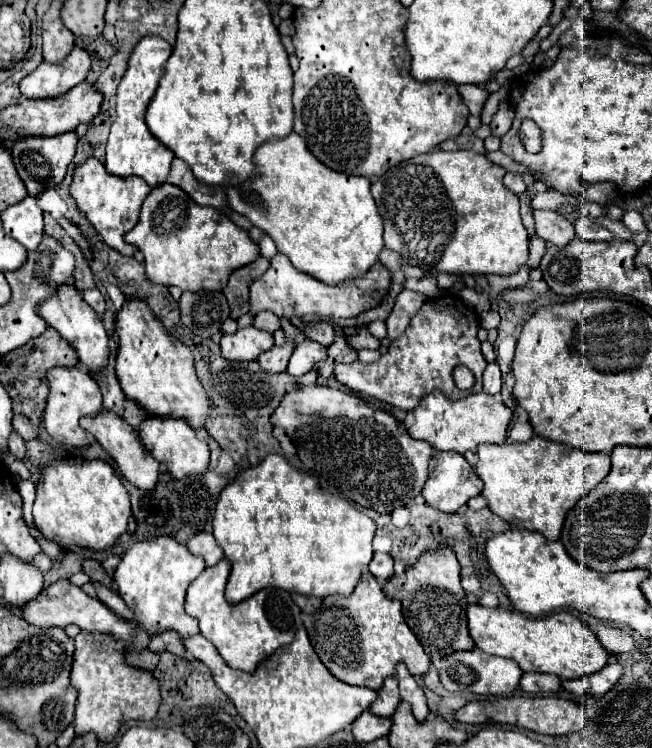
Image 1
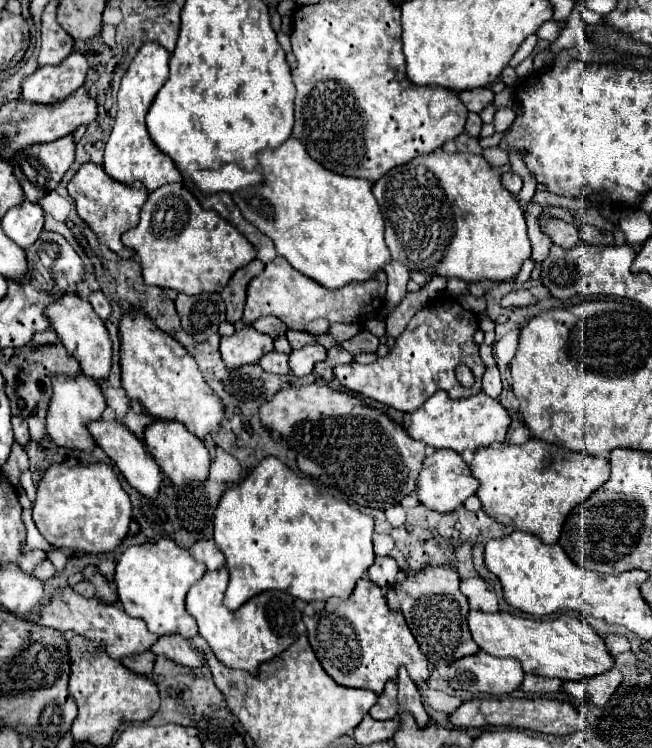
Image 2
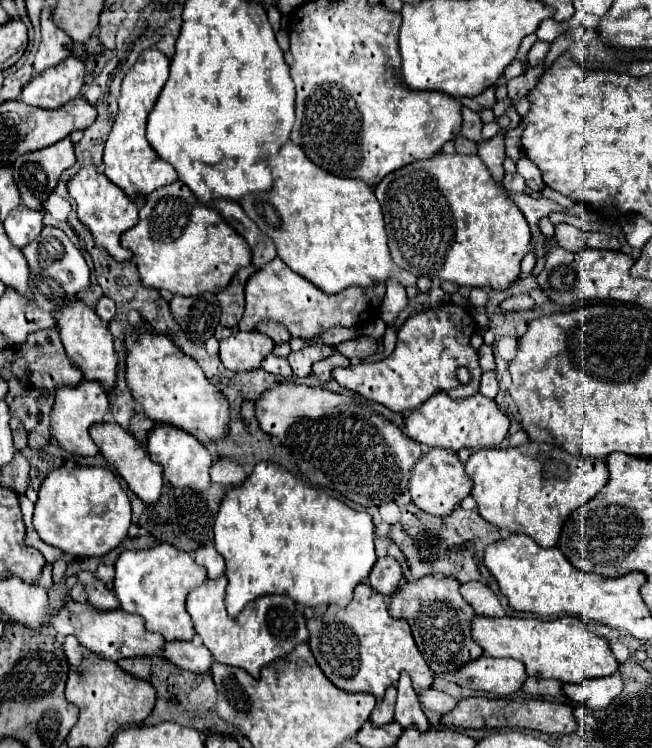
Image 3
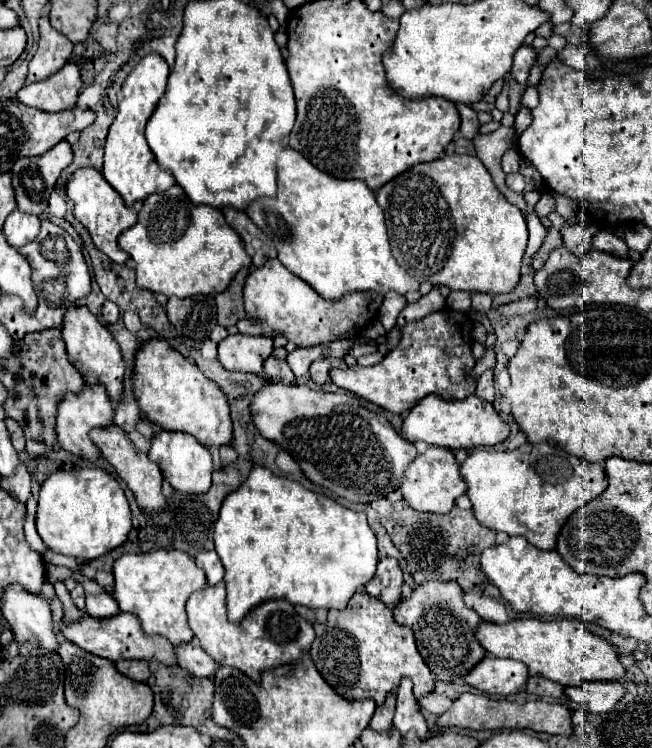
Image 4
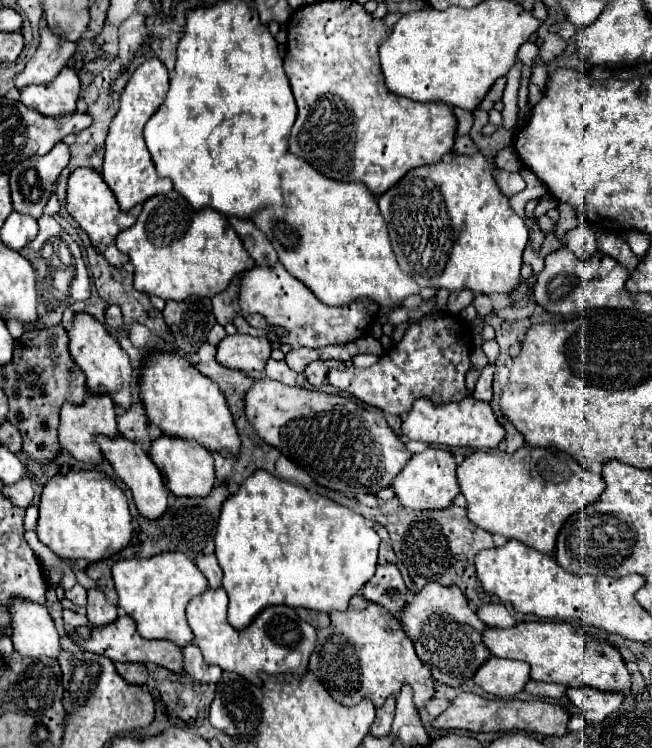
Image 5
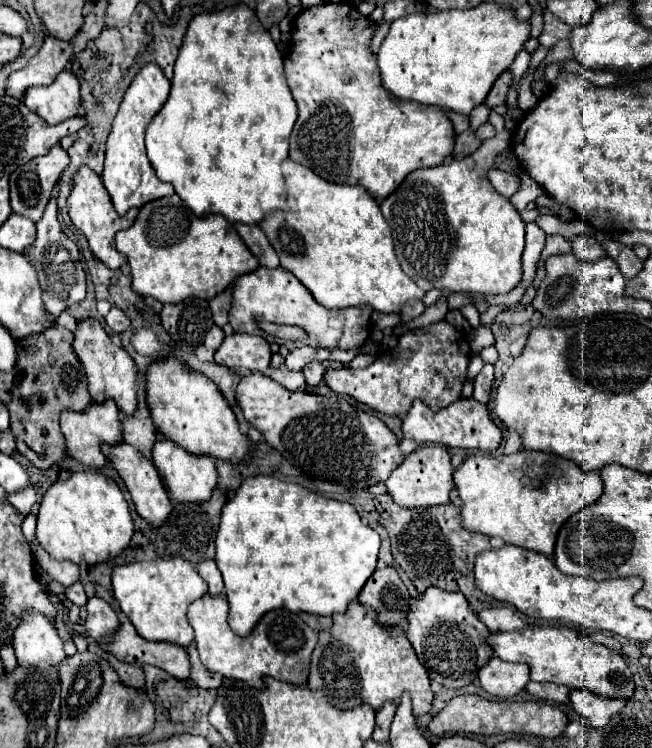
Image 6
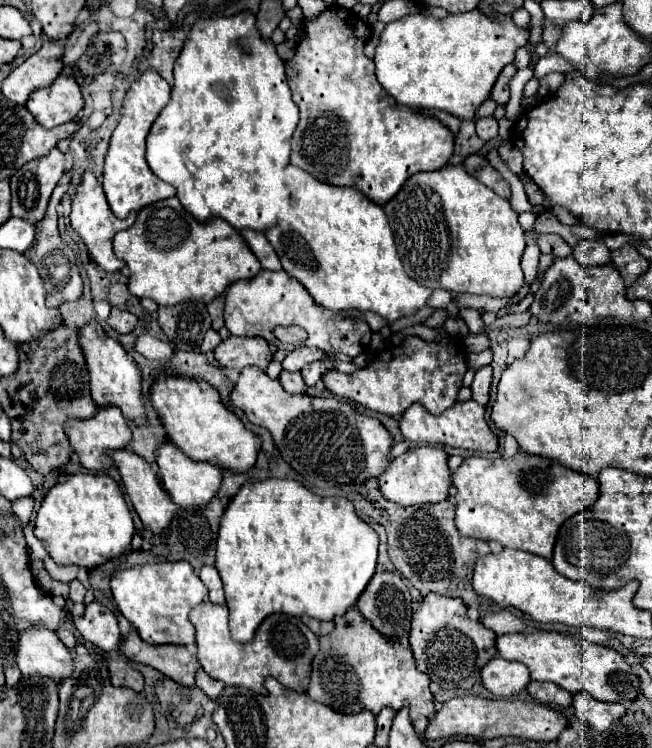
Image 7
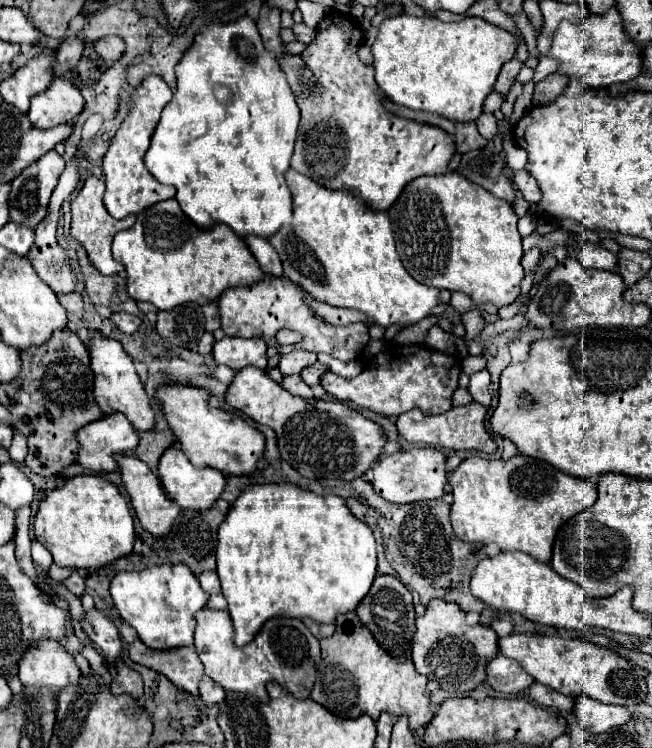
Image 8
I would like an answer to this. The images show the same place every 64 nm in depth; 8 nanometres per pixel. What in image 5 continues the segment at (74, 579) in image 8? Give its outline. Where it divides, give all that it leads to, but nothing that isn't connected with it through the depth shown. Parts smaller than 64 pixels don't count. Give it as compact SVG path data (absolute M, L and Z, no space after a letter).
M76 584L72 590L66 590L66 598L76 604L76 606L87 605L87 591L80 584Z

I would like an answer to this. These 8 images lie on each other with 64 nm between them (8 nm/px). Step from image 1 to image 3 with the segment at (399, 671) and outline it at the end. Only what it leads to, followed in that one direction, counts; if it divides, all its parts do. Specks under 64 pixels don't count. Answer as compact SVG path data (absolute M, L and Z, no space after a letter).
M406 672L400 674L398 680L398 702L396 702L396 714L394 720L402 726L408 728L414 724L420 732L426 732L430 728L426 714L422 712L422 706L418 702L418 694L412 688L412 680Z

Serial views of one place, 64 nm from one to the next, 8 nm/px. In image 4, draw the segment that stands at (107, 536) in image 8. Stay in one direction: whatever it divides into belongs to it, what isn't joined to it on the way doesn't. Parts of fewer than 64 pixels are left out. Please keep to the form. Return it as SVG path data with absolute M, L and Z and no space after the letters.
M80 468L80 470L58 470L46 478L46 482L40 488L38 498L38 510L36 510L36 530L42 538L42 542L60 554L82 558L82 560L94 560L118 546L122 546L128 538L128 532L132 528L130 520L130 506L124 496L124 490L120 488L118 480L112 478L102 468Z

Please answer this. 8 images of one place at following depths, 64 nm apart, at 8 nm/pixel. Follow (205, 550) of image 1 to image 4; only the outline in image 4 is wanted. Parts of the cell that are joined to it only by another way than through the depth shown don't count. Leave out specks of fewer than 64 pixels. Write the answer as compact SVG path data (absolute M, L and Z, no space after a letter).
M214 550L200 552L196 556L196 564L206 572L208 584L222 582L222 578L224 578L224 566L222 566L222 562L220 562L220 558L218 558L218 554Z

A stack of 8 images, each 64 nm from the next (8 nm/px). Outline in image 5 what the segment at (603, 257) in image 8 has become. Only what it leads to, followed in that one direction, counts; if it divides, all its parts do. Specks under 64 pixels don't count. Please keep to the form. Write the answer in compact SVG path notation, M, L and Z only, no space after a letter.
M578 224L576 228L572 228L572 230L566 232L566 236L564 236L566 238L566 248L570 248L582 260L590 258L598 250L594 232L596 232L594 226Z

